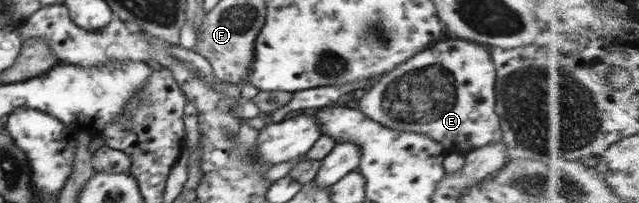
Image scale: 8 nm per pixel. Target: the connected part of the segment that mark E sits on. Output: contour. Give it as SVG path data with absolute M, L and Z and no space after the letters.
M440 41L432 49L422 51L384 74L372 87L358 94L360 111L371 119L390 129L402 132L416 132L427 135L440 143L444 149L456 149L456 153L470 153L484 145L496 145L503 141L500 118L495 112L495 83L496 69L486 49L468 41Z

